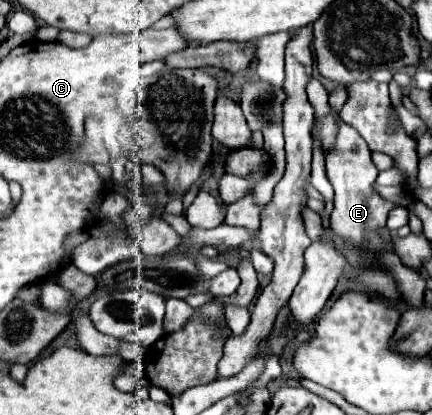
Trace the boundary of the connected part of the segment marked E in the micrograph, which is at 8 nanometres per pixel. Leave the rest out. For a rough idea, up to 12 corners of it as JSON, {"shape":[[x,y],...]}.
{"shape":[[340,121],[326,157],[330,227],[366,249],[398,207],[374,189],[378,169],[356,129]]}

